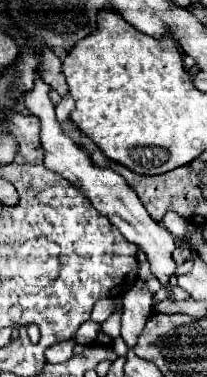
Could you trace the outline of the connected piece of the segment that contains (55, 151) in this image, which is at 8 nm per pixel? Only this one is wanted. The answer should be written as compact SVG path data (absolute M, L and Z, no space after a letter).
M36 78L34 88L22 96L24 108L30 114L38 116L38 120L40 120L40 128L42 128L40 130L40 142L44 148L46 168L52 168L54 172L62 174L70 184L74 184L74 188L78 188L90 200L90 204L100 214L104 214L126 236L126 240L134 242L146 254L152 274L162 284L168 284L170 276L174 276L174 272L176 272L176 262L172 258L172 252L176 248L174 236L166 228L162 228L158 222L152 220L152 216L146 212L146 208L138 200L136 192L130 188L130 184L126 184L126 180L122 176L118 176L112 168L96 166L92 162L92 158L62 132L62 128L56 120L56 114L54 114L54 102L50 100L50 92L52 92L52 86L48 86L42 78Z

